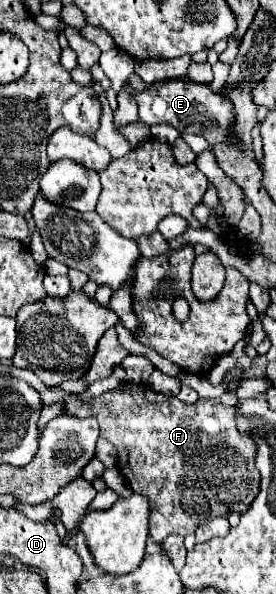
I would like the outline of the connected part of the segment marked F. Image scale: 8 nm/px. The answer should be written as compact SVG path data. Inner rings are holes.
M123 384L89 400L67 396L63 400L63 414L75 418L95 418L99 422L101 438L109 440L117 448L121 476L127 478L133 492L145 494L151 500L149 536L155 542L163 542L169 534L193 534L201 522L215 516L227 516L229 512L243 514L257 496L259 472L253 466L253 440L241 436L233 428L235 404L237 396L233 390L215 400L199 398L195 404L183 404L179 398L161 396L149 384ZM207 452L225 452L225 458L205 458Z

